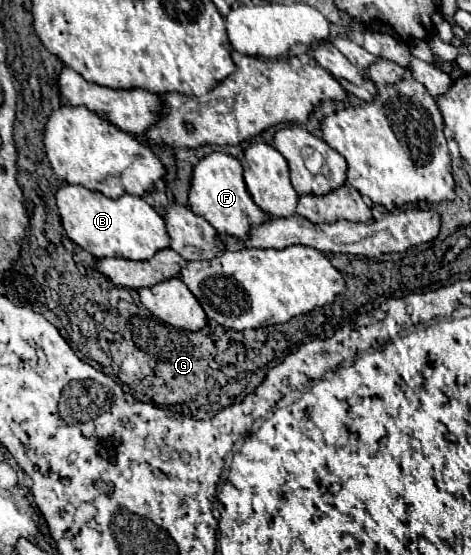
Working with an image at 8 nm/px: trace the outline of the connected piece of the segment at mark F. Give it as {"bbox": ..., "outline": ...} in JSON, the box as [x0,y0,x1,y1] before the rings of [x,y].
{"bbox":[189,152,271,240],"outline":[[[213,152],[199,160],[199,164],[193,168],[193,180],[191,180],[191,192],[189,192],[189,208],[203,216],[217,232],[223,232],[227,236],[235,236],[245,240],[249,236],[249,230],[253,226],[261,226],[265,222],[271,222],[271,216],[265,214],[251,198],[245,180],[243,180],[243,166],[237,158],[221,152]]]}

